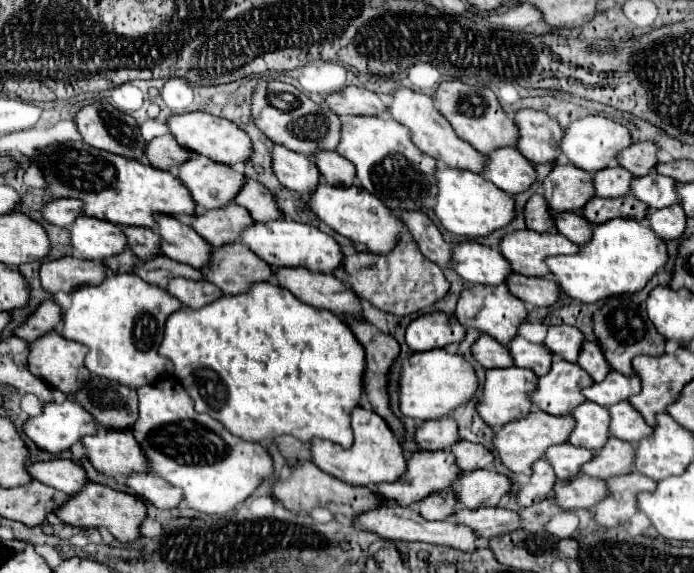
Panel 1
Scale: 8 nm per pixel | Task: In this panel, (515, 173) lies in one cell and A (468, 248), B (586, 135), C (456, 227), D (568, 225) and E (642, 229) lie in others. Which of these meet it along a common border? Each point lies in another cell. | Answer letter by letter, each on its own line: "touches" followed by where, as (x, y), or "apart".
A: apart
B: apart
C: touches (497, 186)
D: apart
E: apart

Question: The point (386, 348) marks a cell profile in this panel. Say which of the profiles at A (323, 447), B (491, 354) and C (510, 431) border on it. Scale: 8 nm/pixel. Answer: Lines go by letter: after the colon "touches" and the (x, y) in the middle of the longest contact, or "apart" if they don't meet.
A: touches (385, 423)
B: apart
C: apart

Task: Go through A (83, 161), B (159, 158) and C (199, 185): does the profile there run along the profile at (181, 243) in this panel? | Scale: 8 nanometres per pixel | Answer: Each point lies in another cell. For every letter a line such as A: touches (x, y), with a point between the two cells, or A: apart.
A: touches (159, 216)
B: apart
C: apart

